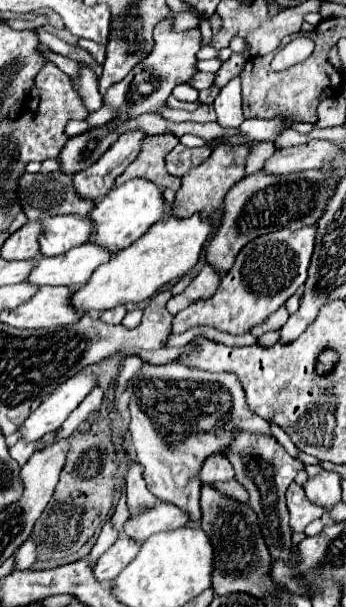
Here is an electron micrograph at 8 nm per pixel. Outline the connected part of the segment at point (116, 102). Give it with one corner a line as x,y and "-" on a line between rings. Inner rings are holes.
166,17
164,21
160,21
160,25
156,25
154,29
154,47
152,53
148,53
148,57
144,57
144,61
140,61
122,81
118,81
118,85
112,85
104,97
104,103
112,109
122,109
122,119
114,119
114,121
124,121
124,119
132,119
140,113
160,113
164,119
170,119
173,122
195,122
205,124
215,122
217,120
216,113
212,105
201,105
194,112
177,112
177,110
166,107
166,99
171,95
174,85
180,85
184,81
188,81
196,69
196,53
202,45
202,35
200,29
192,29
192,31
184,31
184,33
176,33
172,31
172,17

